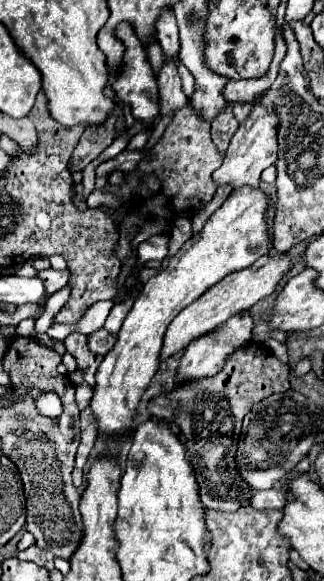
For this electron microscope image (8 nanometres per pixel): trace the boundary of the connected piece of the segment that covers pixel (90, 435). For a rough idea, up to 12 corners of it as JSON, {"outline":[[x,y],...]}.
{"outline":[[90,408],[80,414],[82,442],[76,454],[76,468],[86,466],[96,440],[96,422]]}

